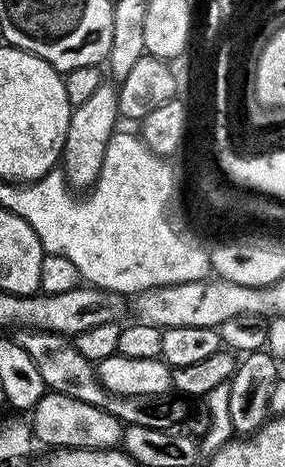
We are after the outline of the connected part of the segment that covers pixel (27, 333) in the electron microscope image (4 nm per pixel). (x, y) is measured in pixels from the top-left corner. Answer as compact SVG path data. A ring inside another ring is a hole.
M24 329L19 332L18 341L22 349L30 353L34 365L38 365L38 373L42 373L42 381L48 391L57 391L66 397L86 401L86 405L94 405L110 413L124 425L143 425L145 429L162 429L170 433L185 431L186 434L197 437L203 437L208 429L207 408L179 394L169 393L150 397L126 397L112 394L97 377L93 363L86 357L82 357L75 342L67 335L60 335L56 331Z

